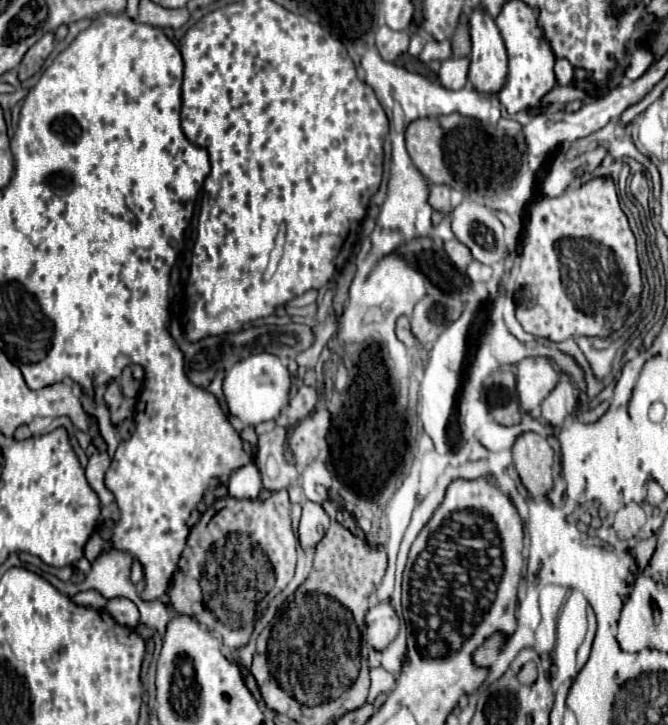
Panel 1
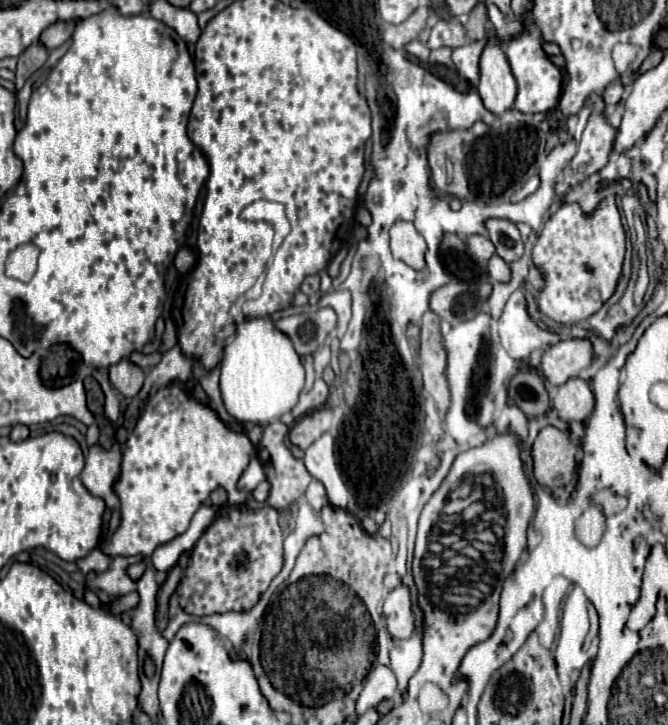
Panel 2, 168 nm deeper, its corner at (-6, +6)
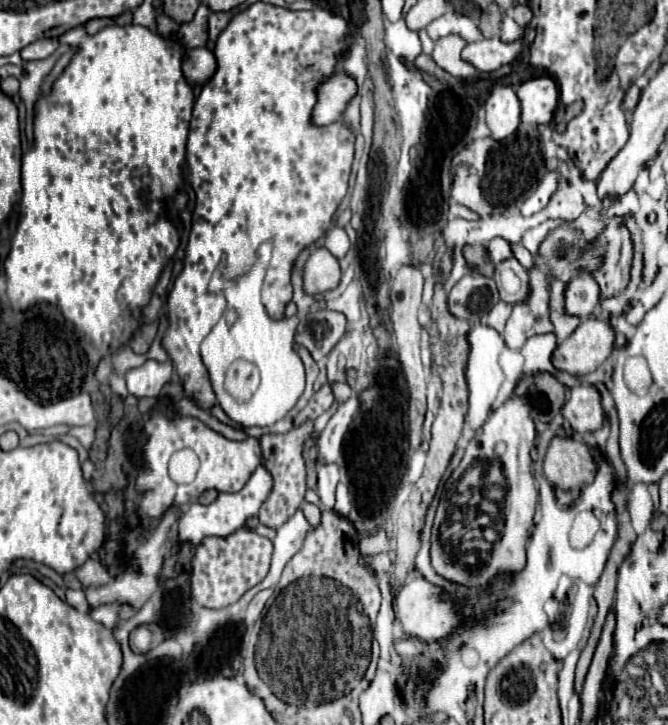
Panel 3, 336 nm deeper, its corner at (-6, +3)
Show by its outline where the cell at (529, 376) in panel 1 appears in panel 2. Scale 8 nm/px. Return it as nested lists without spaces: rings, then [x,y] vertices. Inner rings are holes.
[[[587,338],[559,340],[541,358],[541,374],[553,386],[565,384],[593,364],[593,346]]]

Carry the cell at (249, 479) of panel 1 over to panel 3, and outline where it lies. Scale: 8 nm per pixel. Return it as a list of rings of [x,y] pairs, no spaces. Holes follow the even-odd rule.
[[[259,465],[253,475],[249,477],[247,485],[237,491],[237,493],[219,493],[217,499],[211,503],[211,505],[197,505],[193,503],[181,517],[181,523],[179,523],[179,543],[201,543],[203,537],[209,537],[209,535],[231,535],[233,531],[241,529],[245,525],[245,521],[253,515],[257,515],[261,503],[267,499],[269,491],[271,491],[271,475],[269,471],[265,471],[263,465]]]

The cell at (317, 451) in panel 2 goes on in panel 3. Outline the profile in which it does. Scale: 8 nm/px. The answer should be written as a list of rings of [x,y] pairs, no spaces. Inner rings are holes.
[[[353,395],[349,401],[341,403],[341,407],[337,409],[337,413],[329,419],[327,427],[321,431],[319,439],[317,439],[317,465],[329,465],[329,463],[339,463],[343,453],[343,437],[349,429],[349,423],[353,419],[353,415],[359,409],[359,399],[357,395]]]

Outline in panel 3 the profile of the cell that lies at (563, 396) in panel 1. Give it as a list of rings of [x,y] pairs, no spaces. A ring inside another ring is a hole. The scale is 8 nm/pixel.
[[[577,385],[577,387],[569,389],[567,401],[561,411],[563,411],[563,417],[567,419],[567,423],[579,433],[597,431],[605,419],[599,391],[593,387],[587,387],[587,385]]]

